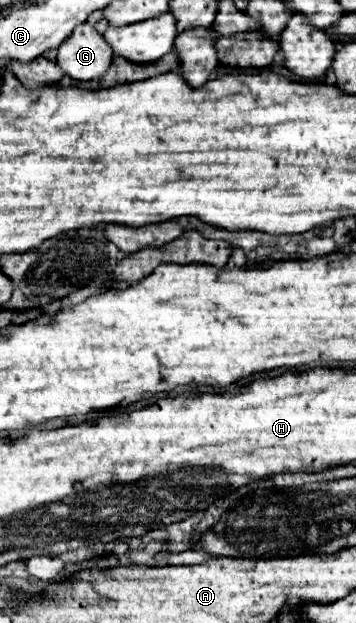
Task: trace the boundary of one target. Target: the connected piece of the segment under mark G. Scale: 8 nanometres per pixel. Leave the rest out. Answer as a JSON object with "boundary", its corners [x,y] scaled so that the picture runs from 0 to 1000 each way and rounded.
{"boundary":[[[236,35],[236,39],[213,42],[202,58],[169,71],[157,96],[163,96],[163,106],[174,109],[180,119],[191,119],[213,128],[264,128],[264,125],[281,125],[309,109],[315,93],[320,93],[320,83],[303,74],[303,67],[292,64],[292,58],[258,39]]]}

